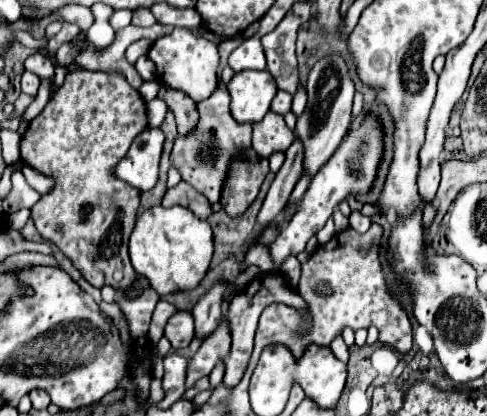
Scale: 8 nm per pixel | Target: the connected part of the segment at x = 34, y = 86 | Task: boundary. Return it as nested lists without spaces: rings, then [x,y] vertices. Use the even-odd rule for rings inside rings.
[[[23,72],[23,78],[21,78],[21,90],[23,90],[25,94],[35,96],[37,90],[39,90],[39,84],[41,84],[39,76],[35,76],[33,72]]]

